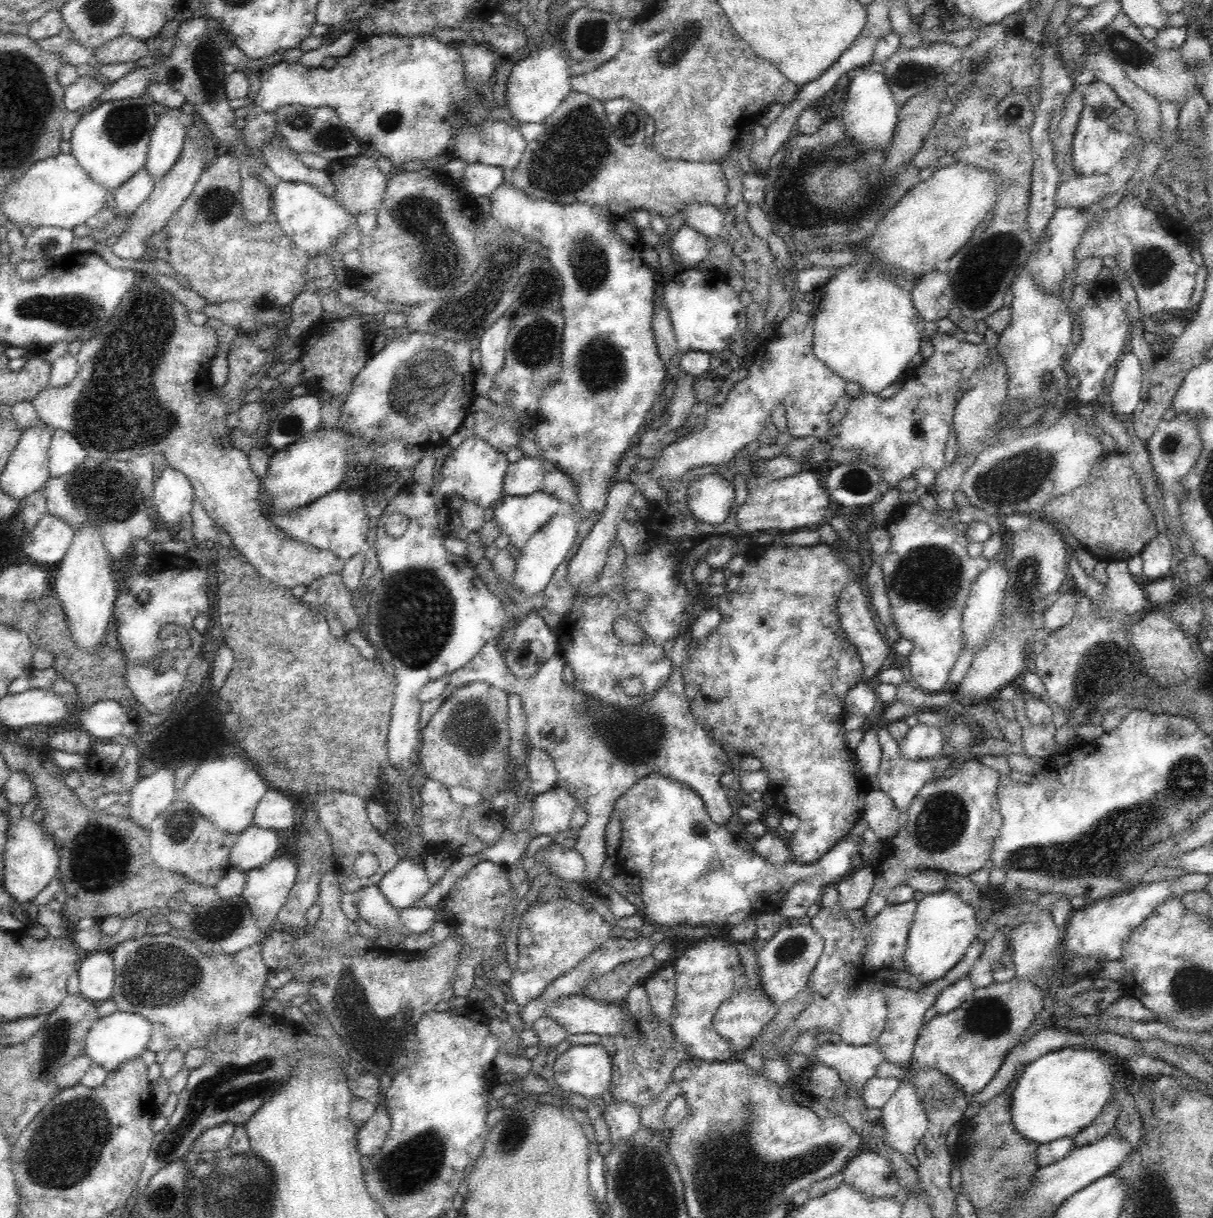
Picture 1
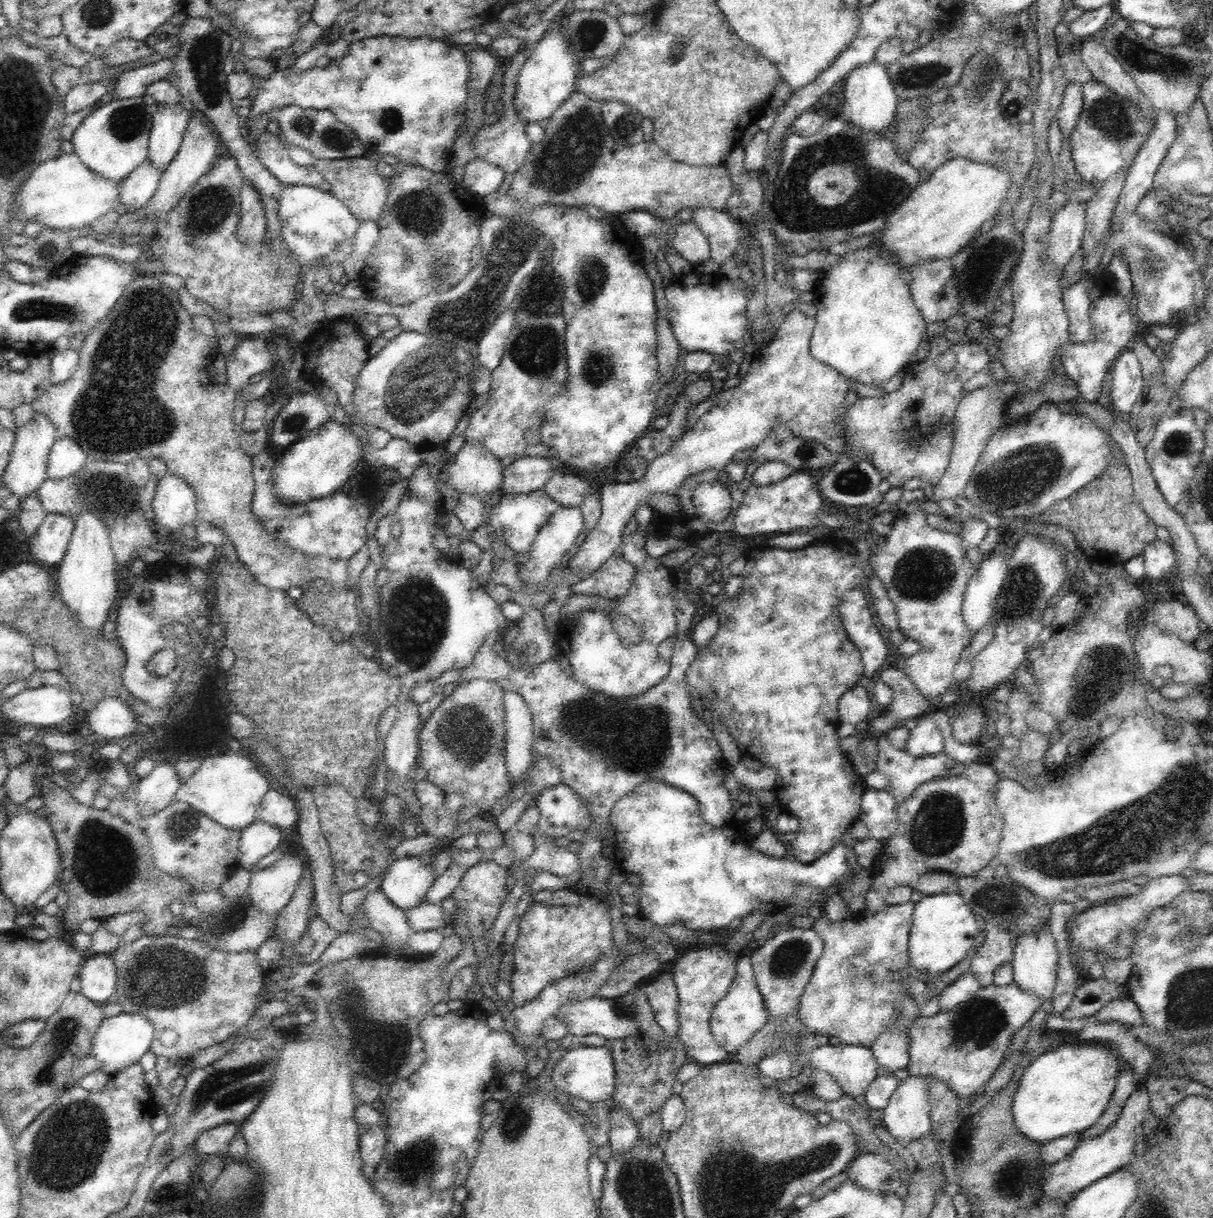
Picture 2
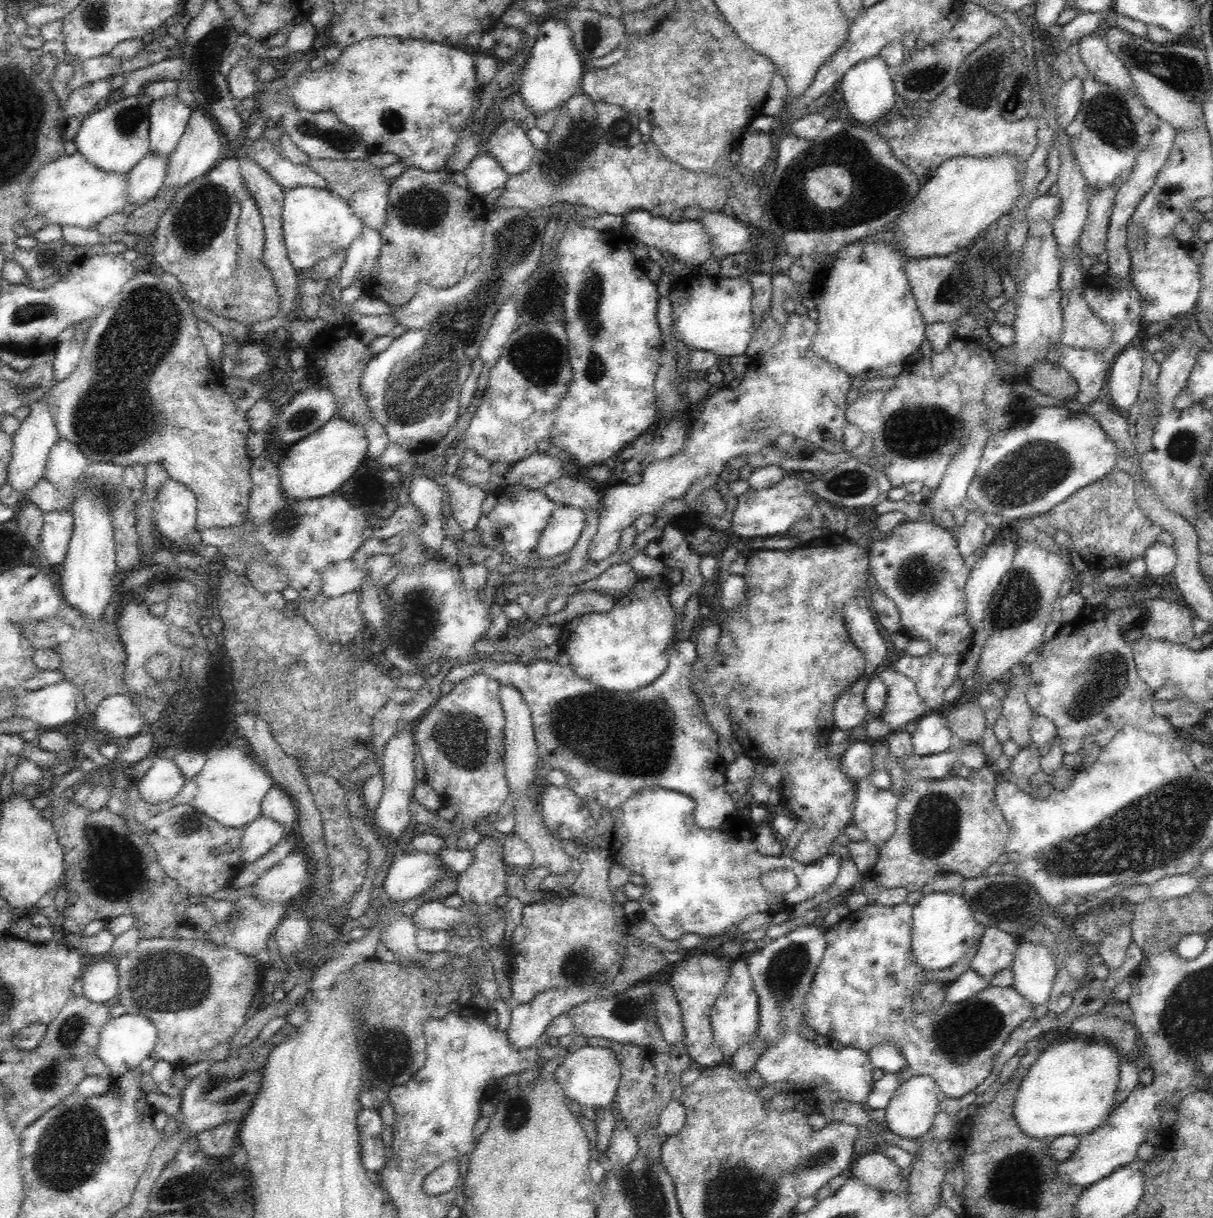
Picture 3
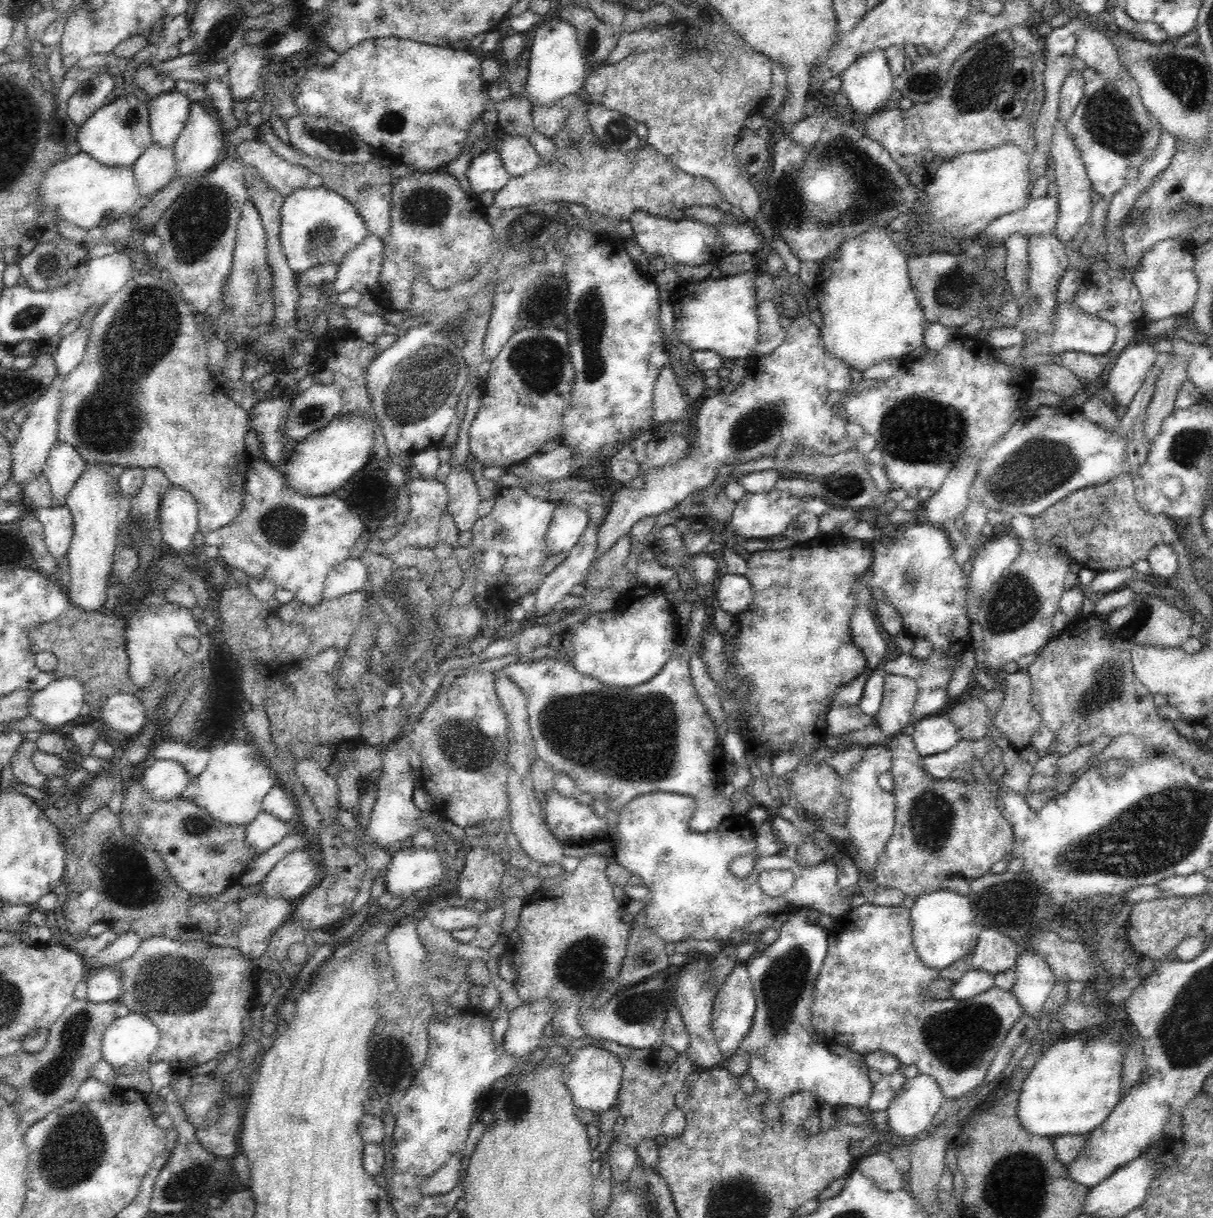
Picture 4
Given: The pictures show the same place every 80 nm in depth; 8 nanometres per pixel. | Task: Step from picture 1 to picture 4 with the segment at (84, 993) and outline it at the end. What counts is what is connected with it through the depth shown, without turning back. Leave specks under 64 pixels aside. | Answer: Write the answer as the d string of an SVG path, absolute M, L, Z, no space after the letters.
M87 968L84 982L87 984L87 999L90 1001L118 1003L121 996L121 977L117 968Z

